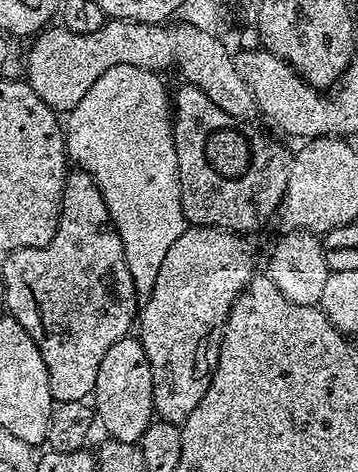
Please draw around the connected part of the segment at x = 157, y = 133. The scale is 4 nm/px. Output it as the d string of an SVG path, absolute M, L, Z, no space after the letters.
M117 64L109 72L97 76L97 84L81 96L81 104L70 110L65 118L65 141L68 159L78 169L83 170L97 184L105 204L109 208L110 223L119 234L125 248L125 260L129 264L129 276L133 276L136 299L146 300L157 284L157 272L169 248L177 236L185 232L189 225L181 208L179 191L179 169L177 168L177 148L173 114L169 109L169 90L163 87L158 73L145 68L133 68L133 64Z

